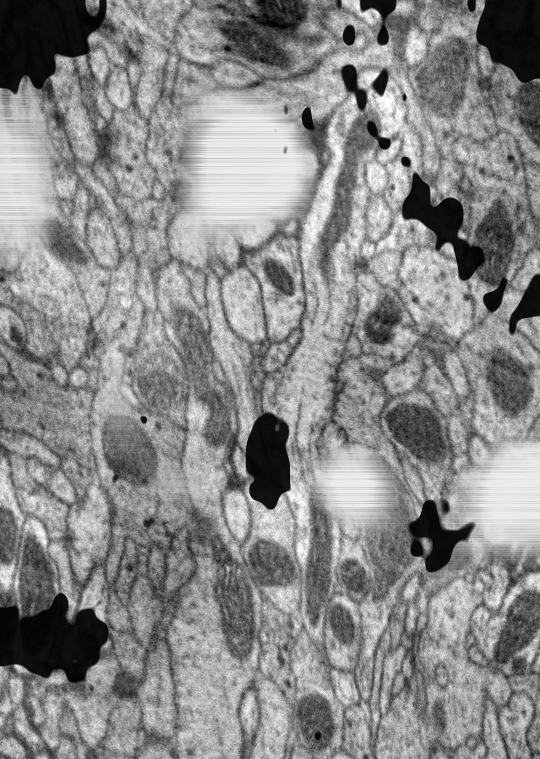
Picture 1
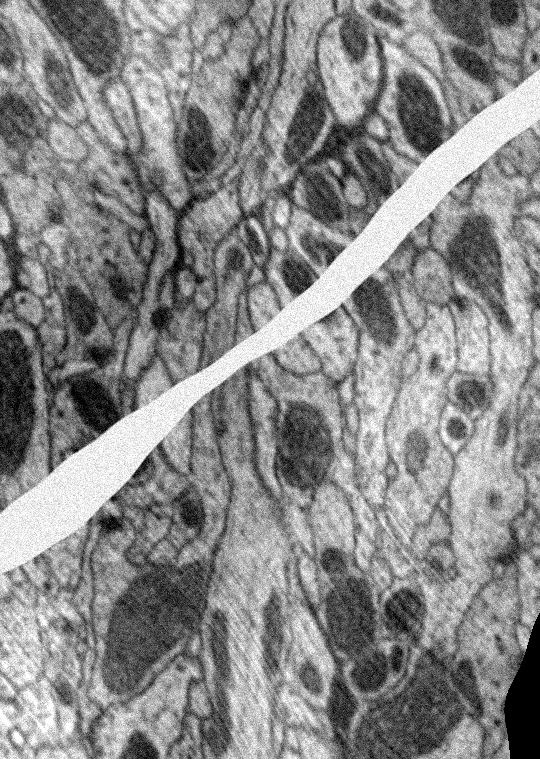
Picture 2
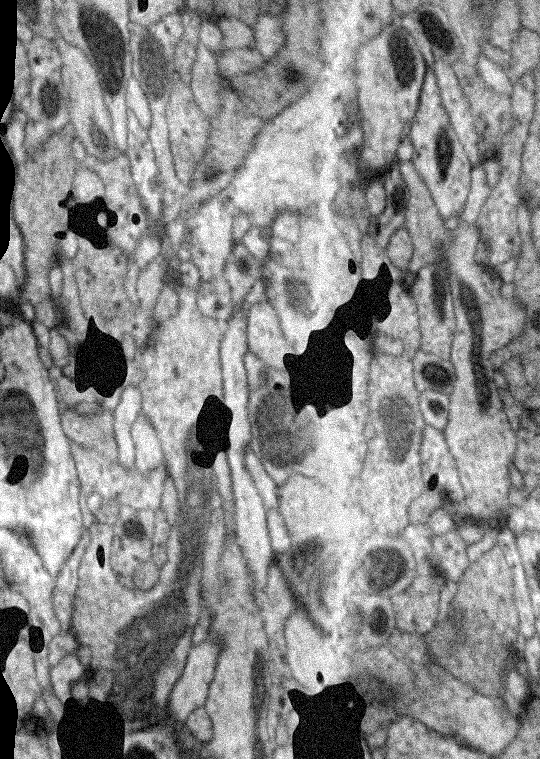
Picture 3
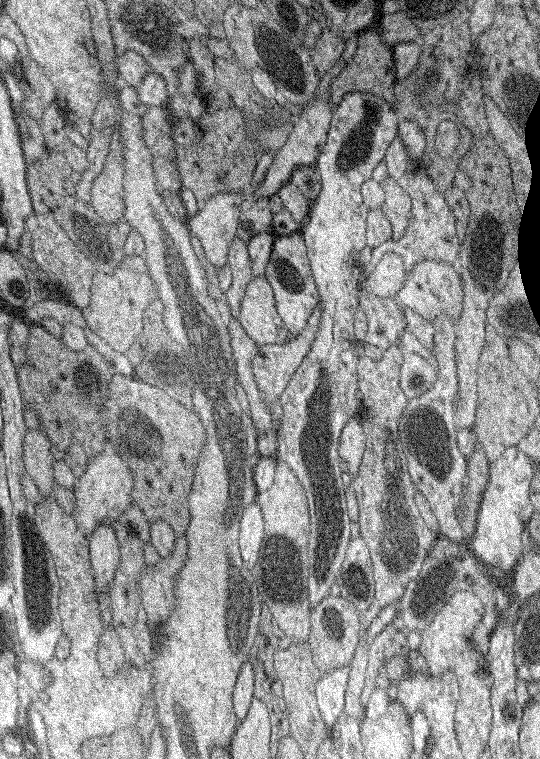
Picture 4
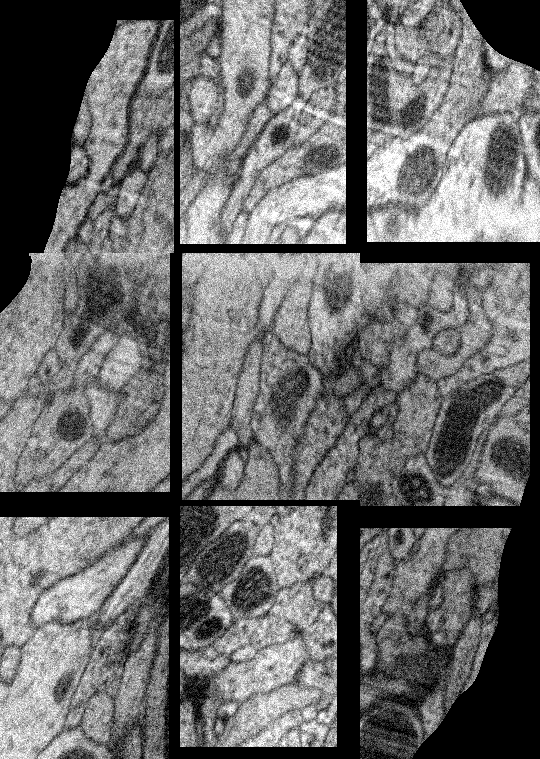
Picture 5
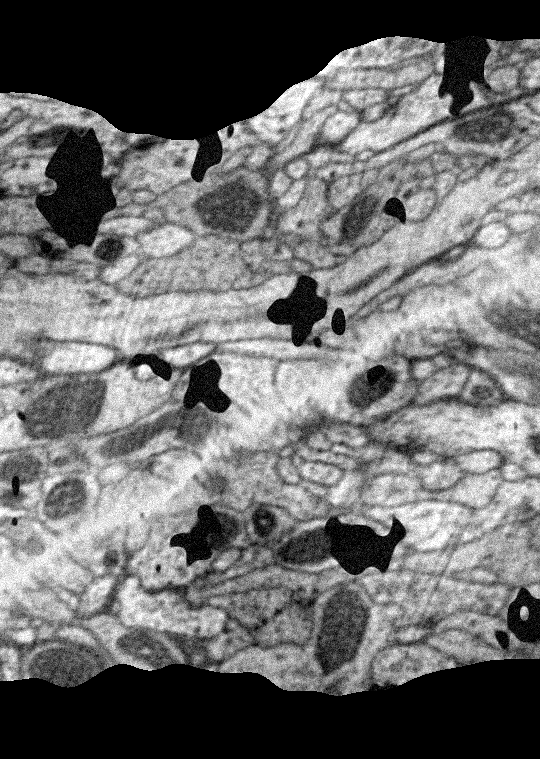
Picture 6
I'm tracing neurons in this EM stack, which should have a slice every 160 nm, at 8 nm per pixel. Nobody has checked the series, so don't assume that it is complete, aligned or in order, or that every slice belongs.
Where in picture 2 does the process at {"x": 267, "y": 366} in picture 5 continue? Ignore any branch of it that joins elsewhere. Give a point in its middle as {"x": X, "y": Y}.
{"x": 312, "y": 438}

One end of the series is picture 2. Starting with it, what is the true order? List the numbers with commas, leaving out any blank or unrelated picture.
2, 3, 5, 6, 4, 1

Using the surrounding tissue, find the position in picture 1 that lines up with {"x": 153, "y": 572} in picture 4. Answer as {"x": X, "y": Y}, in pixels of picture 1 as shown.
{"x": 150, "y": 575}

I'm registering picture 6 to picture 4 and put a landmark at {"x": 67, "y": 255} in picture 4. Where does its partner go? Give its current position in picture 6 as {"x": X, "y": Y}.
{"x": 350, "y": 186}

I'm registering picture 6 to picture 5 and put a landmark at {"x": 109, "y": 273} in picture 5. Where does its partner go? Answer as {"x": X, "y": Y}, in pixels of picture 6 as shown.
{"x": 245, "y": 207}

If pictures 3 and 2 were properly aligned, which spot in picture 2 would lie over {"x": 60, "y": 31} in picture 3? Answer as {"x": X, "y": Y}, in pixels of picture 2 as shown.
{"x": 17, "y": 5}

